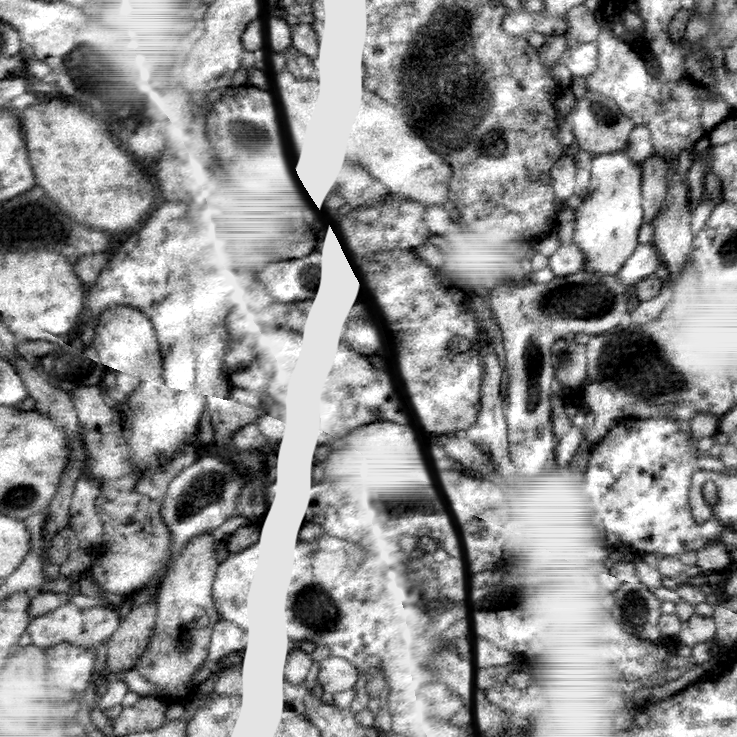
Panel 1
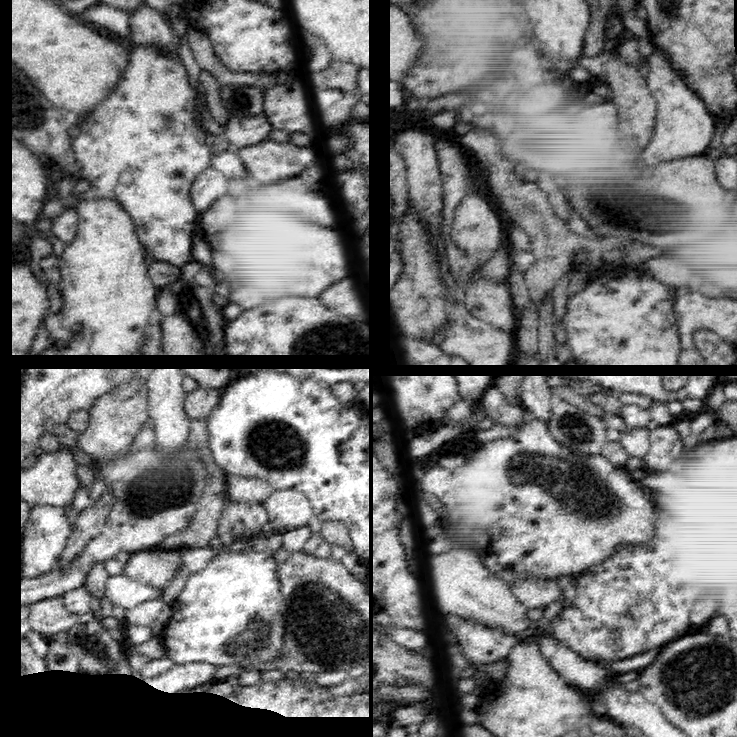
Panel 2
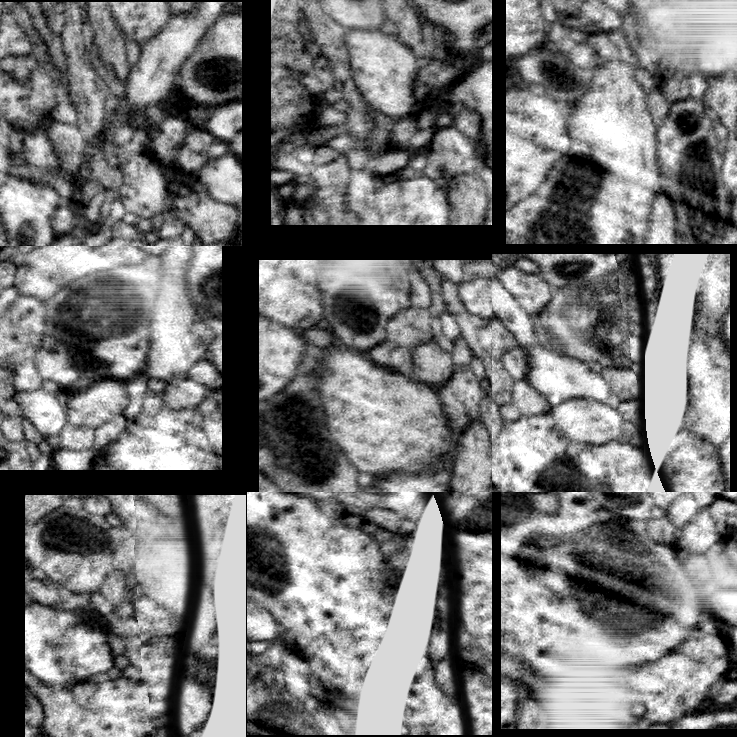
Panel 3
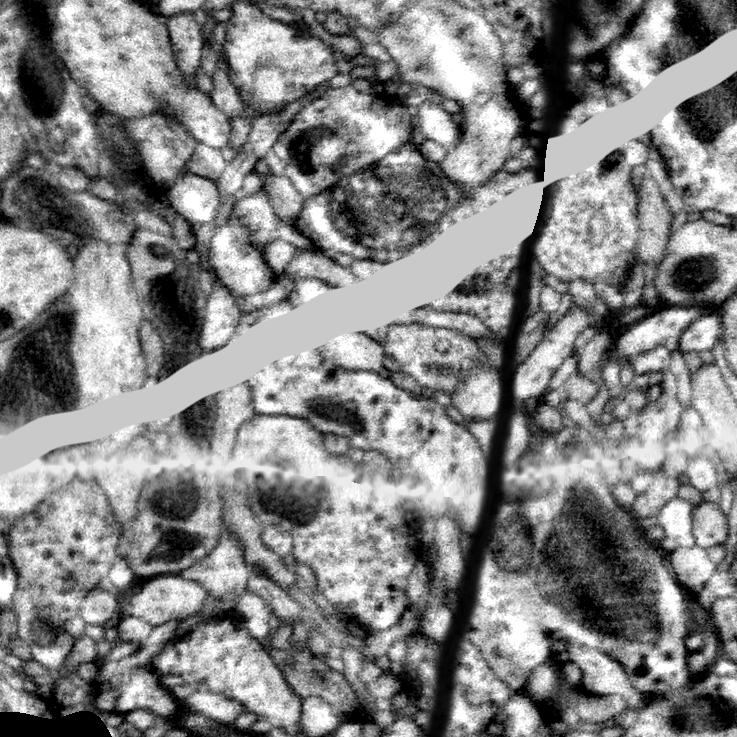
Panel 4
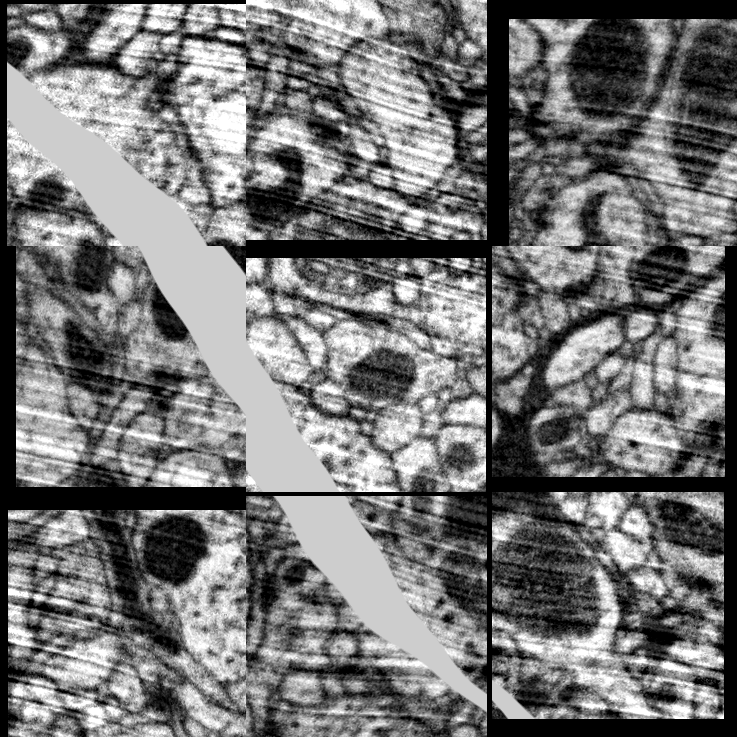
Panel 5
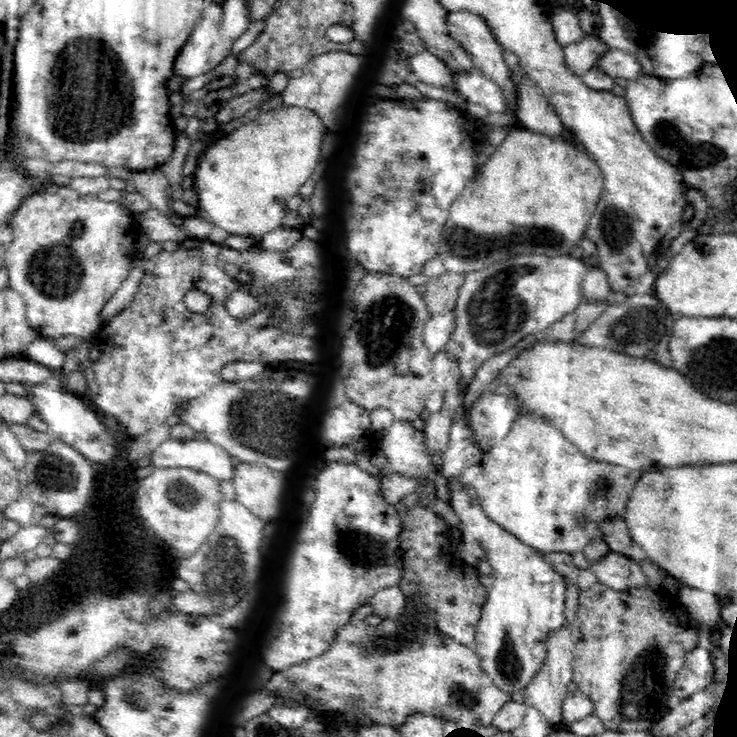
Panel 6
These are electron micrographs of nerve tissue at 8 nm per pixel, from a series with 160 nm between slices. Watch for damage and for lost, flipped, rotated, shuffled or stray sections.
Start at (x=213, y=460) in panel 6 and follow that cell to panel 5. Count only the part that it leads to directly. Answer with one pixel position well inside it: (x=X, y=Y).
(x=478, y=411)

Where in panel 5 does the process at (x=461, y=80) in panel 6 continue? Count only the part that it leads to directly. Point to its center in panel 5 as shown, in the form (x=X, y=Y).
(x=134, y=59)

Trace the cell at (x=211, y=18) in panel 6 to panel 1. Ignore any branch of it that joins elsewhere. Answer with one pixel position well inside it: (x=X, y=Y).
(x=609, y=218)

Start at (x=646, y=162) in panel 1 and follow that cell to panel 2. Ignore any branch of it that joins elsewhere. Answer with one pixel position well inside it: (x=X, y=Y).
(x=605, y=2)

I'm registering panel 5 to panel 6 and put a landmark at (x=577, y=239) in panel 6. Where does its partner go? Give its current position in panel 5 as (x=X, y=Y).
(x=14, y=200)

